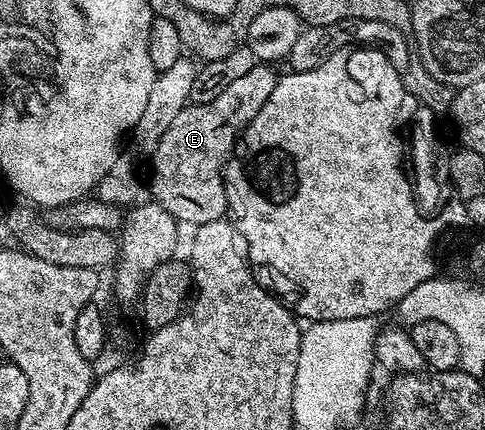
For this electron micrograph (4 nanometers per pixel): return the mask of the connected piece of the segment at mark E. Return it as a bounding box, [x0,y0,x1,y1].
[151,63,278,227]

